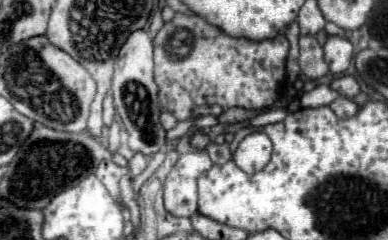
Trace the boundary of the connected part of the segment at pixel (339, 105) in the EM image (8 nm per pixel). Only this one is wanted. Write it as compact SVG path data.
M343 96L335 98L335 100L329 104L329 108L331 108L339 118L349 118L349 116L353 116L353 114L359 110L359 106L357 106L355 102L351 102L349 98L343 98Z

